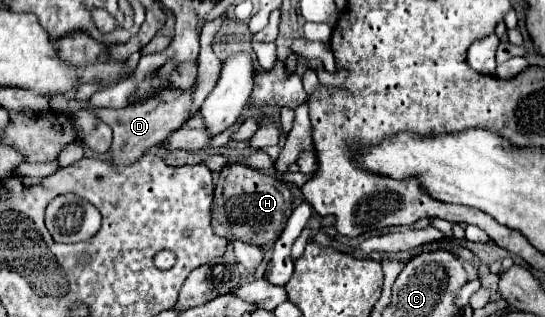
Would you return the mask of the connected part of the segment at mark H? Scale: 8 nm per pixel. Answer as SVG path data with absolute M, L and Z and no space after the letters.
M240 163L226 165L222 169L218 185L216 185L214 201L224 205L226 215L240 215L234 219L234 225L220 223L214 217L214 223L212 223L214 231L218 235L226 237L228 241L242 239L242 241L254 243L258 247L262 247L266 243L274 243L278 239L278 235L282 233L282 229L286 227L286 221L292 213L292 193L290 193L290 187L286 183L276 181L274 177L268 177L268 175L264 175L256 169L244 167Z

